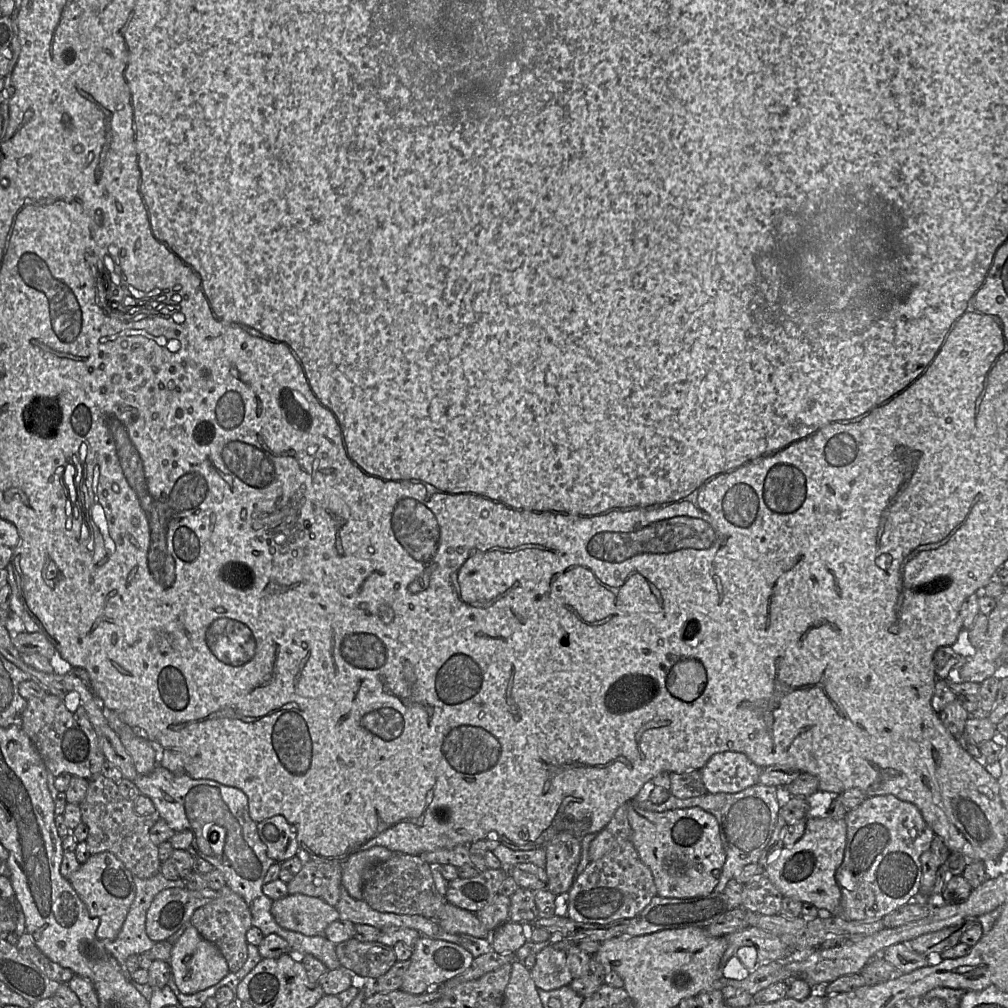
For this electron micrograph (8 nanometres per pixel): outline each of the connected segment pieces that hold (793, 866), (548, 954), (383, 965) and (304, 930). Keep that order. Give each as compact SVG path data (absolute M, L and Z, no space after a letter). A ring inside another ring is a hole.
M831 816L806 818L804 835L793 846L782 848L778 857L766 867L766 875L783 897L812 903L819 909L819 916L825 912L840 915L842 892L836 872L844 860L846 841L845 819L834 819Z
M552 944L536 954L535 965L530 973L536 987L545 991L569 985L573 980L567 966L567 953Z
M354 937L336 944L335 952L342 967L363 978L376 979L397 961L393 947L378 941L360 942Z
M288 894L273 901L271 913L282 928L306 936L324 935L328 925L340 919L335 906L304 894Z

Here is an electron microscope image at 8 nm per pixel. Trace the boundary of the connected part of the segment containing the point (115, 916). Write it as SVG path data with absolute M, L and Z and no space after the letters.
M106 851L91 855L70 875L69 882L87 907L90 916L100 919L96 931L98 940L115 939L135 899L136 888L131 872L113 853Z

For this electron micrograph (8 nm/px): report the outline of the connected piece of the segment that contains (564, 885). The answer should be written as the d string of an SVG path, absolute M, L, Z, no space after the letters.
M569 832L555 835L545 845L548 887L554 895L568 893L581 858L581 840Z

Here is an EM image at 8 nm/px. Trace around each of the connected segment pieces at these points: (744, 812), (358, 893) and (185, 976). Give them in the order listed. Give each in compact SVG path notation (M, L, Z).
M760 783L736 793L710 793L705 795L678 798L670 795L667 801L654 804L649 800L639 802L639 807L655 812L699 806L713 814L720 826L720 836L726 852L726 860L720 873L715 891L723 893L730 879L735 879L744 866L758 863L767 849L777 824L778 815L786 798L784 787L762 785Z
M374 846L370 849L363 850L351 855L345 862L343 862L341 884L345 887L349 895L356 900L362 900L363 884L367 877L367 871L375 864L390 859L395 853L401 853L401 852L393 852L382 846Z
M190 921L172 947L169 964L174 982L183 994L194 994L214 986L230 972L221 951L216 945L204 939Z

